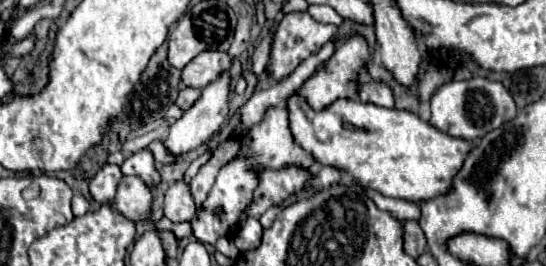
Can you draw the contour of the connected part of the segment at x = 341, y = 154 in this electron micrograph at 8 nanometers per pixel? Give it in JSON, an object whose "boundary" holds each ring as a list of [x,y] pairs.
{"boundary":[[[300,96],[288,98],[290,130],[294,142],[312,152],[322,166],[336,166],[358,178],[364,188],[372,188],[390,198],[426,202],[452,190],[456,170],[464,166],[472,142],[452,138],[436,130],[430,122],[406,110],[388,110],[360,100],[336,100],[322,112],[312,110]]]}

